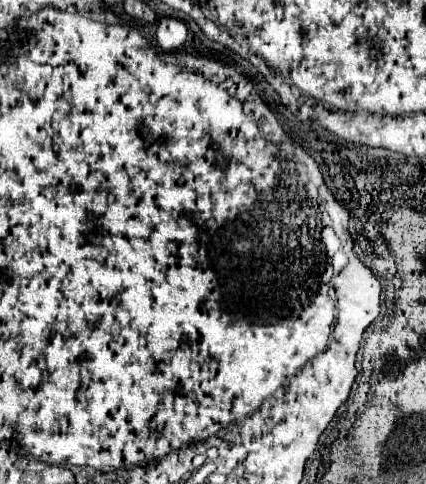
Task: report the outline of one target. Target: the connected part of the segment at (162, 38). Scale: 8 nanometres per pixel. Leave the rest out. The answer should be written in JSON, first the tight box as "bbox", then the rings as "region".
{"bbox":[157,16,187,52],"region":[[[169,16],[159,18],[159,22],[157,22],[157,42],[163,50],[167,50],[167,52],[181,50],[185,40],[187,40],[185,22],[181,22],[177,18],[169,18]]]}

